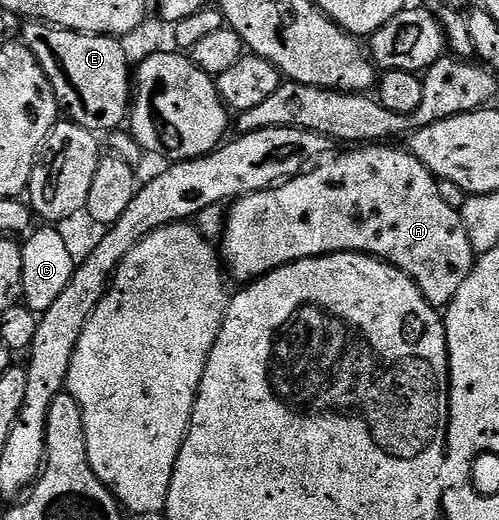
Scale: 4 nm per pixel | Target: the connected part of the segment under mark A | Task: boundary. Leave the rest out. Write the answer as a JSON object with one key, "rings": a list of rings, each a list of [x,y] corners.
{"rings":[[[356,145],[351,149],[344,149],[341,155],[336,155],[333,159],[325,158],[317,162],[307,173],[295,175],[293,179],[285,179],[284,182],[276,184],[274,187],[267,187],[264,191],[255,191],[249,195],[242,196],[235,200],[227,208],[227,219],[222,238],[222,263],[227,274],[232,275],[240,282],[240,285],[247,285],[255,280],[261,279],[264,275],[276,271],[279,267],[284,267],[288,263],[297,263],[303,259],[316,259],[319,255],[337,255],[343,251],[358,251],[366,255],[372,255],[376,259],[382,259],[386,263],[392,264],[402,273],[406,273],[412,280],[420,286],[420,292],[426,297],[426,301],[431,307],[437,309],[447,308],[450,301],[454,301],[454,293],[462,289],[462,281],[470,277],[474,266],[474,252],[470,245],[470,237],[466,237],[464,222],[460,220],[460,213],[457,208],[446,205],[442,197],[438,194],[438,180],[418,157],[414,157],[412,152],[400,145]]]}

